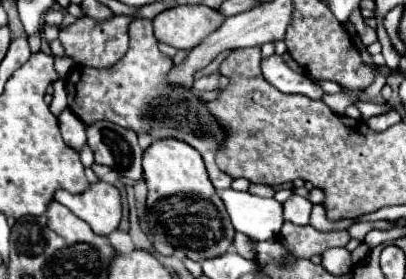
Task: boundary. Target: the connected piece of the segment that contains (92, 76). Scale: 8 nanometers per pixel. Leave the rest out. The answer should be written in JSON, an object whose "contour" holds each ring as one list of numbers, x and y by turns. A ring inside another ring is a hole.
{"contour":[[133,19,129,23,129,51,125,53,125,57,119,63,115,63,109,69,95,69,95,67,79,67,77,69,77,65,75,65,75,69,71,69,71,73,65,79,69,109,85,125,105,119,105,121,117,123,125,129,131,129,135,133,149,133,155,141,157,139,179,139,179,141,191,145,193,149,197,149,203,155,209,179,215,185,215,189,223,191,223,189,231,187,233,179,215,165,215,153,219,151,219,145,223,145,223,141,227,139,227,135,225,135,227,129,223,129,223,125,219,125,215,121,215,117,211,117,211,113,207,113,207,103,201,99,201,93,197,89,187,89,183,85,171,85,171,81,165,79,165,75,171,71,171,67,173,67,173,63,169,61,169,57,157,49,157,39,153,35,151,21,149,19]]}

